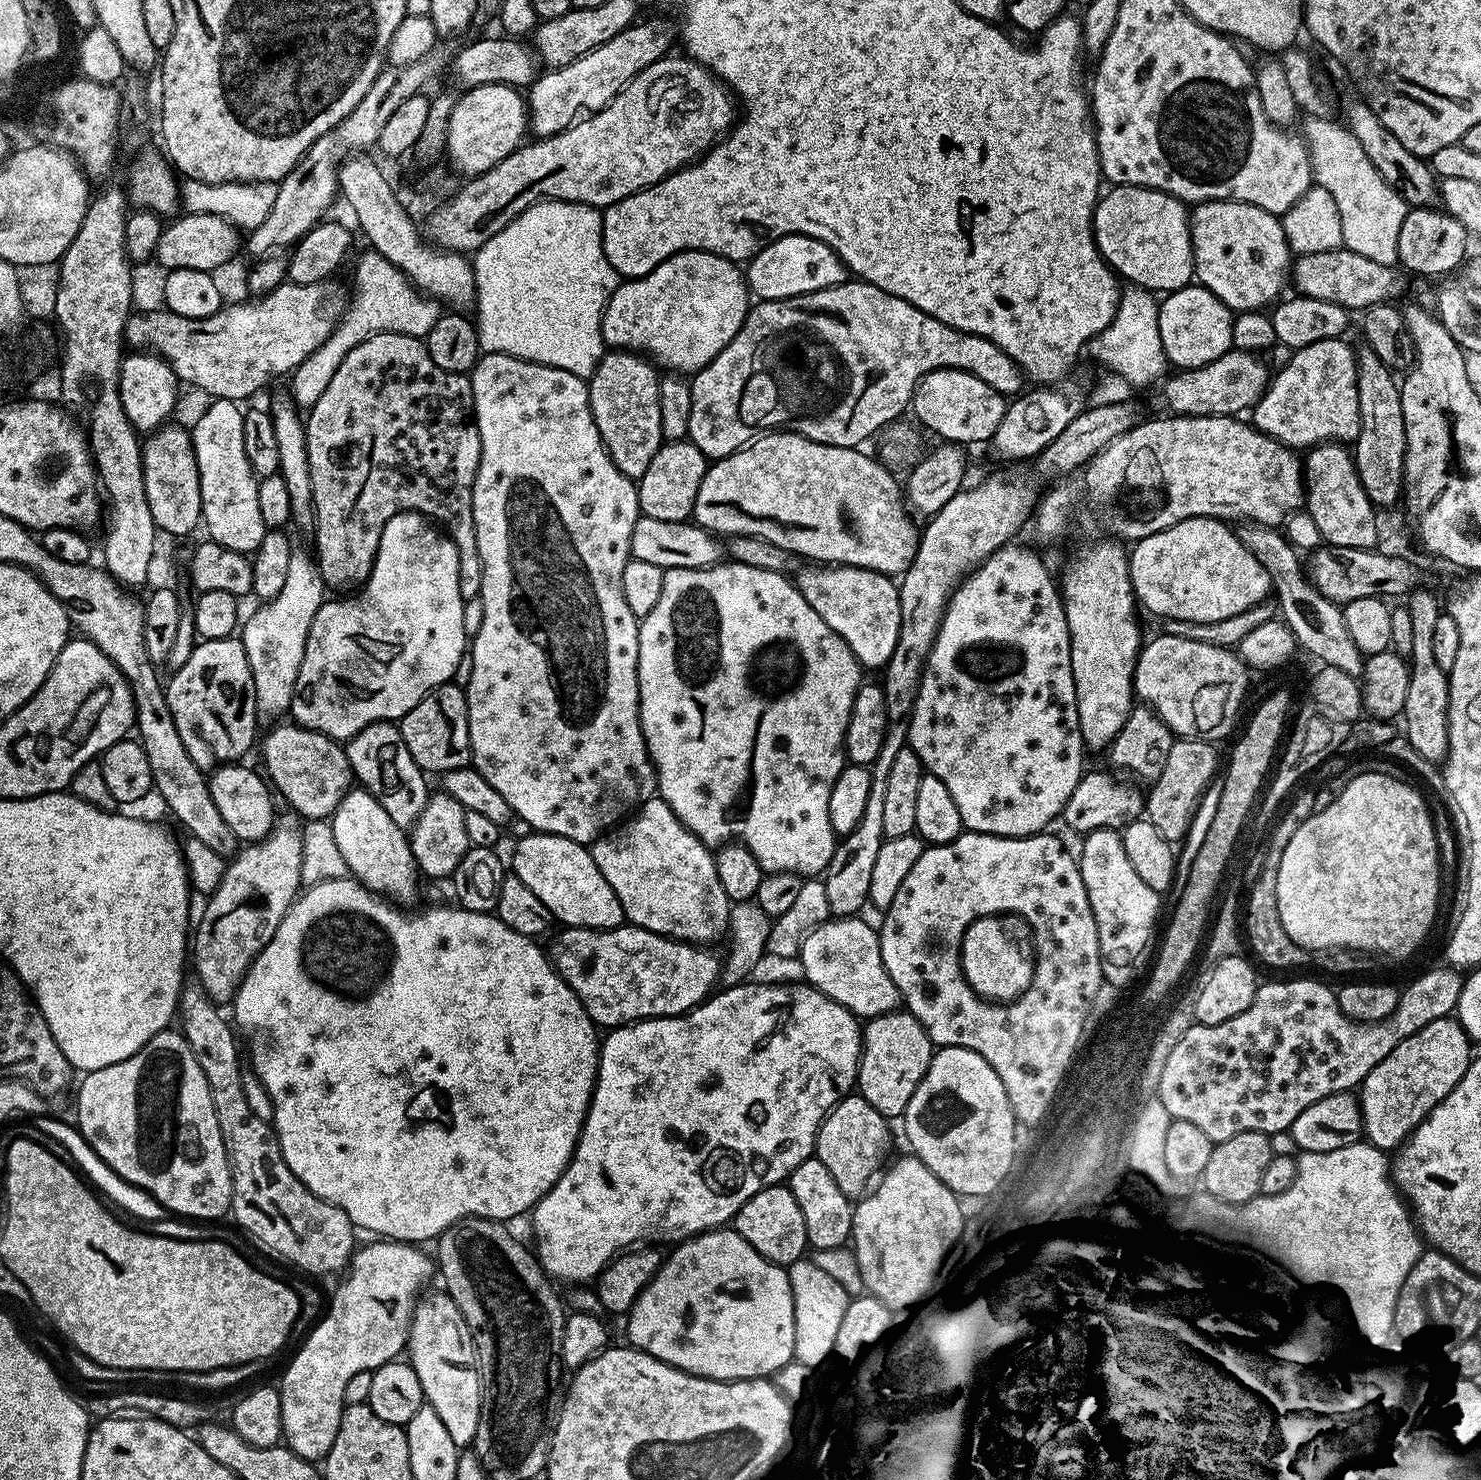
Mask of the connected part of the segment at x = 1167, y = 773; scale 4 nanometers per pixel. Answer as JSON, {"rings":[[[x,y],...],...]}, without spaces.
{"rings":[[[1176,738],[1170,746],[1170,754],[1164,759],[1164,765],[1151,781],[1152,789],[1146,792],[1146,819],[1158,826],[1162,838],[1179,842],[1192,824],[1192,815],[1208,788],[1212,779],[1217,779],[1215,743],[1204,738]]]}

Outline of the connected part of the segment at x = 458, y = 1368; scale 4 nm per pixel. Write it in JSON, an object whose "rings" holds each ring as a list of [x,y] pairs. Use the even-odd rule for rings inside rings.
{"rings":[[[443,1290],[437,1292],[429,1291],[427,1294],[421,1295],[416,1301],[416,1308],[412,1312],[412,1325],[408,1328],[408,1343],[406,1345],[406,1360],[411,1364],[414,1374],[418,1374],[418,1382],[422,1382],[422,1390],[427,1407],[434,1410],[434,1414],[438,1414],[438,1418],[442,1418],[442,1426],[446,1426],[446,1430],[450,1433],[450,1438],[454,1438],[454,1442],[458,1446],[468,1446],[475,1441],[476,1431],[478,1430],[478,1414],[480,1413],[480,1375],[476,1373],[475,1367],[469,1366],[473,1363],[474,1353],[472,1351],[472,1334],[469,1332],[466,1322],[462,1318],[462,1314],[458,1310],[458,1306]]]}

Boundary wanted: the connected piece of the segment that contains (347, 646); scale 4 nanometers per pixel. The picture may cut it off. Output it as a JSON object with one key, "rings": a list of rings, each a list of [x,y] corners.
{"rings":[[[399,512],[394,514],[390,522],[382,530],[382,539],[378,542],[378,554],[366,583],[355,594],[345,595],[343,598],[328,598],[320,605],[314,614],[314,622],[310,626],[310,634],[306,638],[306,650],[302,658],[302,666],[298,666],[298,682],[294,686],[290,716],[301,728],[309,728],[321,732],[323,736],[337,742],[347,742],[360,733],[363,728],[377,724],[380,720],[398,722],[423,696],[433,692],[440,684],[449,683],[452,676],[460,668],[460,659],[466,656],[466,636],[464,640],[464,608],[466,602],[460,593],[458,582],[458,550],[454,542],[427,516],[419,512]]]}

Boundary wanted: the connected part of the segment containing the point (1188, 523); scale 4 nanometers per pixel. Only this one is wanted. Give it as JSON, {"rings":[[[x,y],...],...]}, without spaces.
{"rings":[[[1214,516],[1186,518],[1166,530],[1158,530],[1158,534],[1135,541],[1130,548],[1128,569],[1139,607],[1164,620],[1217,624],[1222,618],[1234,618],[1234,614],[1242,614],[1255,604],[1267,601],[1273,591],[1272,577],[1262,562],[1242,546],[1235,531],[1225,521]]]}

